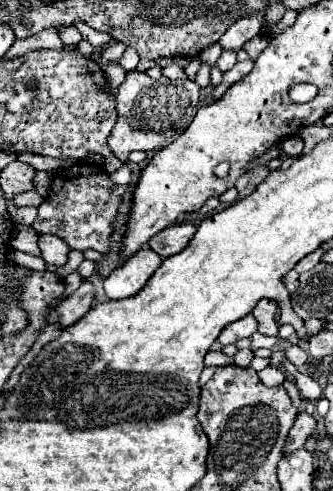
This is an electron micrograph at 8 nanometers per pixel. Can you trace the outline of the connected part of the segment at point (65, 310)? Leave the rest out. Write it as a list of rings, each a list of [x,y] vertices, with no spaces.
[[[84,280],[82,286],[74,294],[70,294],[68,298],[64,298],[62,302],[56,304],[56,310],[58,310],[56,324],[60,328],[66,328],[66,326],[78,322],[90,310],[92,300],[94,300],[94,286],[88,280]]]

